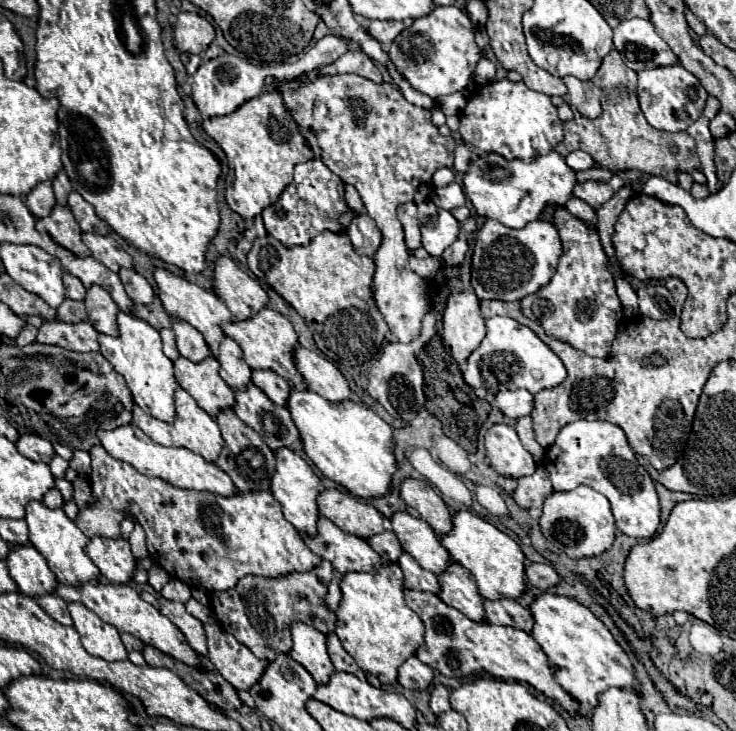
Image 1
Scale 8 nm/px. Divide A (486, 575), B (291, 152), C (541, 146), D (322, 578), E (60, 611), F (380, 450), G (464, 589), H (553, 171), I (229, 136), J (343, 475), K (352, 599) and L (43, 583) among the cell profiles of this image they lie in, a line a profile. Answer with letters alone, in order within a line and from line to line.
A
B I
C
D
E
F J
G
H
K
L

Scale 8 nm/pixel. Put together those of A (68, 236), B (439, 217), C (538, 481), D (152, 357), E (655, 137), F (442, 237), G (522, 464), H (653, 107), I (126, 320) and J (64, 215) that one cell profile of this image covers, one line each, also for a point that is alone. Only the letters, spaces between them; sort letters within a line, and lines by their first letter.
A J
B F
C
D I
E
G
H

